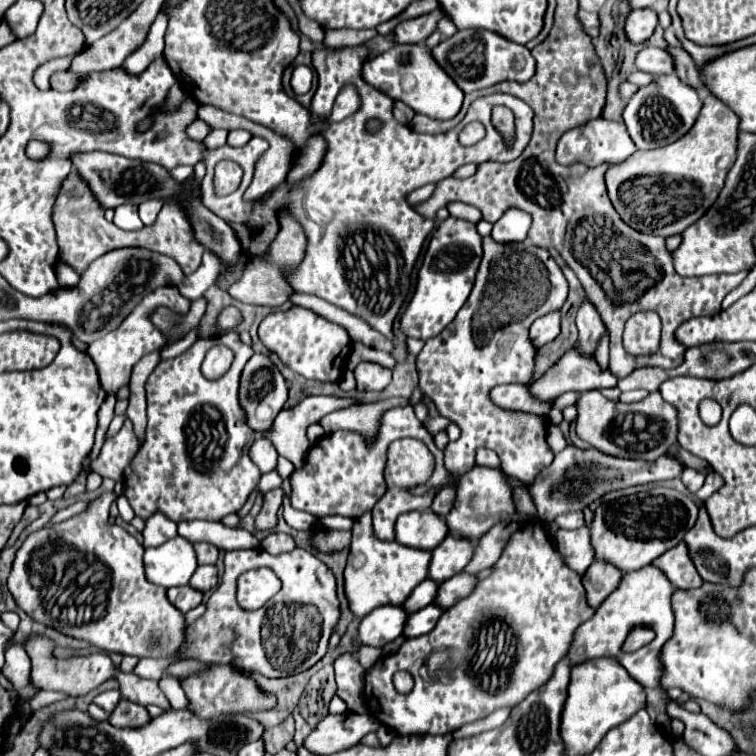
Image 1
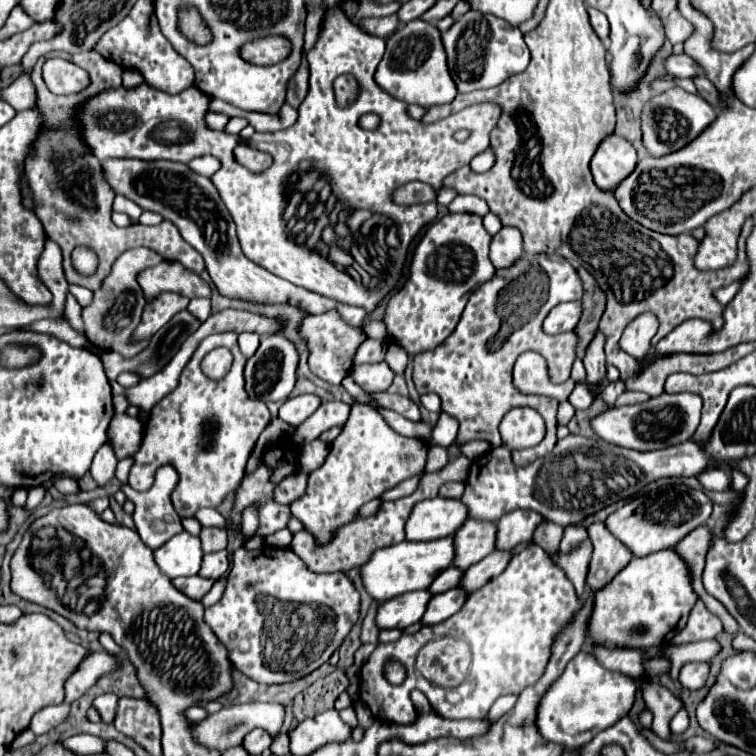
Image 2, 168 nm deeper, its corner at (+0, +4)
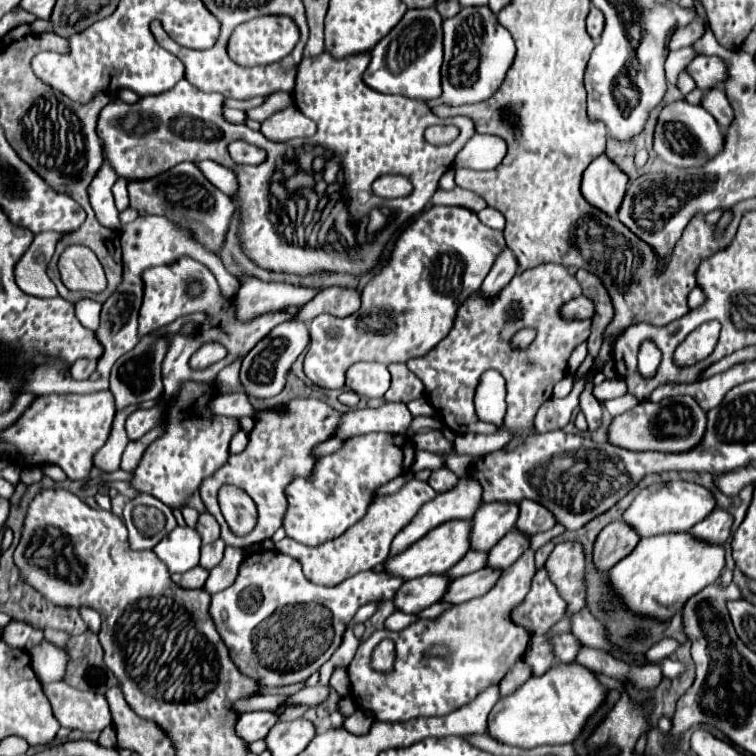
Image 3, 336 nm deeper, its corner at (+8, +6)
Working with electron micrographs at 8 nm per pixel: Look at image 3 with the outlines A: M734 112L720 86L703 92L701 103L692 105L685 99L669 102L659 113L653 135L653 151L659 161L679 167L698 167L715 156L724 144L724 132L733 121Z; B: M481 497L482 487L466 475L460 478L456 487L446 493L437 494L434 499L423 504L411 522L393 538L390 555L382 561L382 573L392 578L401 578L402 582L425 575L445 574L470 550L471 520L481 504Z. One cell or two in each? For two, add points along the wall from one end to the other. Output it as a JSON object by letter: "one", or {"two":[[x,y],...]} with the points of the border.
{"A":{"two":[[700,103],[712,117],[724,131]]},"B":{"two":[[470,521],[455,519],[444,522],[402,550],[390,554]]}}

